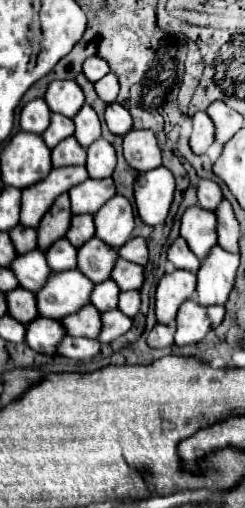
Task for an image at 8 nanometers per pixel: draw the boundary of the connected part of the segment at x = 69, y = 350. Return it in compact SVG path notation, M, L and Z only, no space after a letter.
M62 337L62 341L56 347L58 355L70 357L70 359L88 359L94 357L100 351L100 343L96 339L84 339L84 337Z

